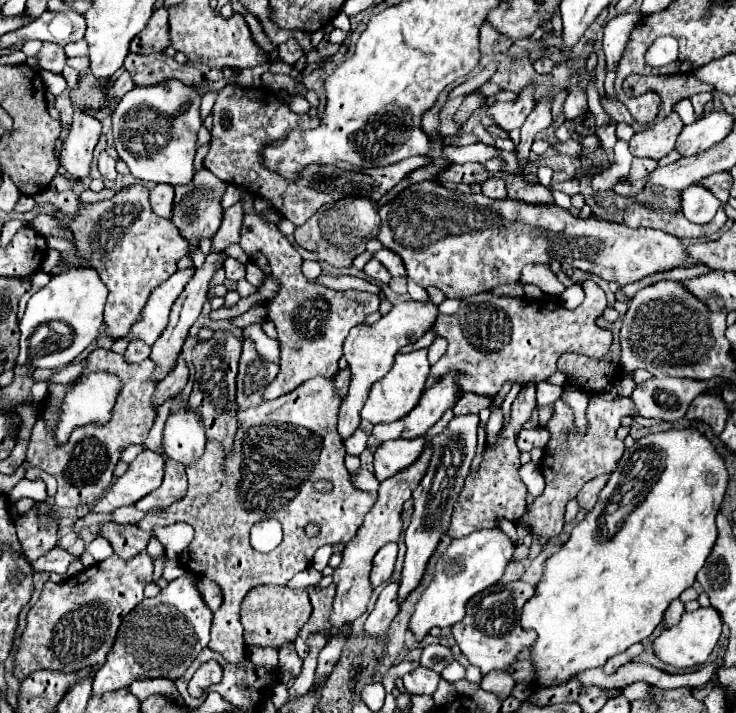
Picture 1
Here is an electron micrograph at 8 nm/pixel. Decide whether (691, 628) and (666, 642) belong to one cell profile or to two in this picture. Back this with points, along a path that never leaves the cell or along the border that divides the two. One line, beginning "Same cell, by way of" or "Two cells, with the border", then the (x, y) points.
Same cell, by way of (678, 640)

